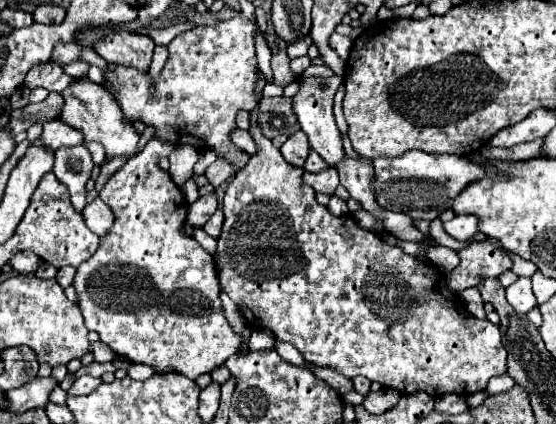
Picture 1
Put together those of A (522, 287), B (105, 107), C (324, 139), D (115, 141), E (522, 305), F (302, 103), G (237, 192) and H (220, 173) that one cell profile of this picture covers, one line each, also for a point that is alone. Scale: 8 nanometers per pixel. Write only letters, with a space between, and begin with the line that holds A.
A E
B D
C F
G
H

